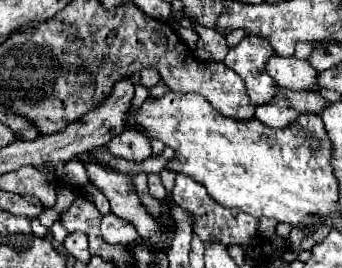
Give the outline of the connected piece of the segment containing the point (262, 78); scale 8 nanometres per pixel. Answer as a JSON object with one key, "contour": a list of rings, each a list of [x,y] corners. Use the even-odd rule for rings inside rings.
{"contour":[[[247,36],[241,40],[241,44],[231,48],[223,60],[227,68],[243,78],[253,106],[269,104],[277,94],[275,82],[265,70],[271,56],[275,56],[275,52],[269,42],[265,42],[261,36]]]}

